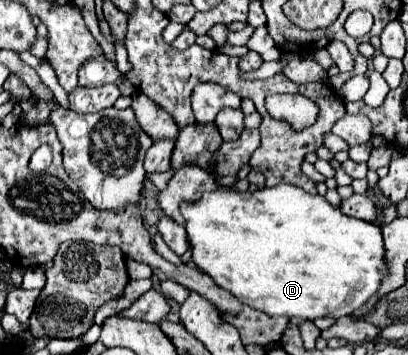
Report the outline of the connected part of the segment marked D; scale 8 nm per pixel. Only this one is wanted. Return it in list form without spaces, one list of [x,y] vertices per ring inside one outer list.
[[[234,184],[222,186],[206,192],[196,202],[182,202],[180,212],[186,218],[184,228],[192,248],[192,262],[242,304],[268,316],[298,316],[306,320],[348,316],[380,286],[380,276],[384,274],[380,228],[342,214],[324,196],[312,196],[294,184],[276,184],[254,192],[236,192]]]

